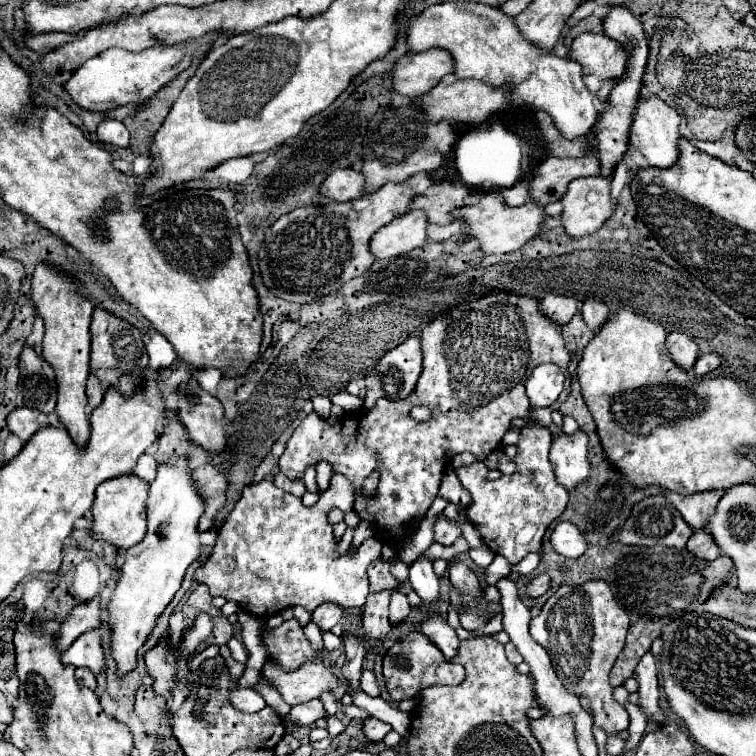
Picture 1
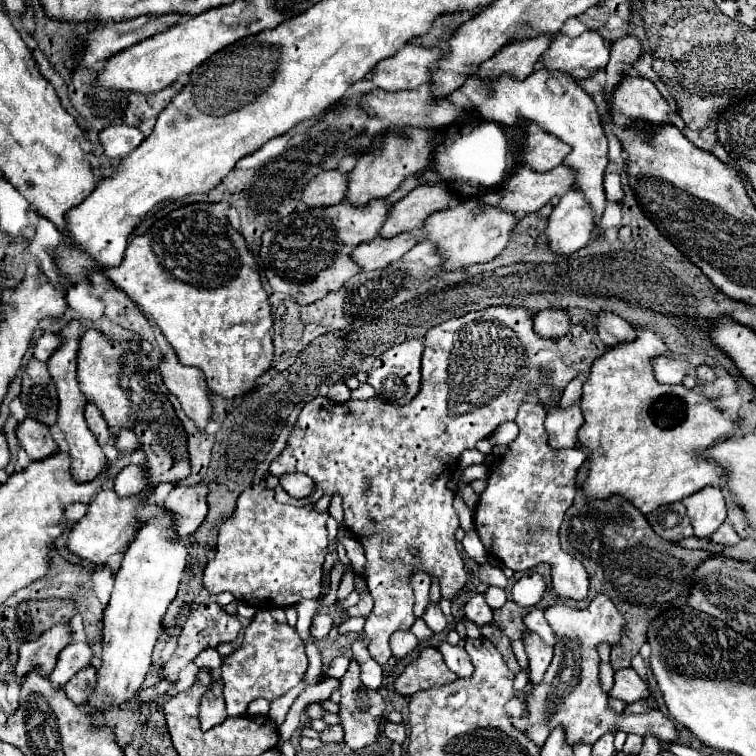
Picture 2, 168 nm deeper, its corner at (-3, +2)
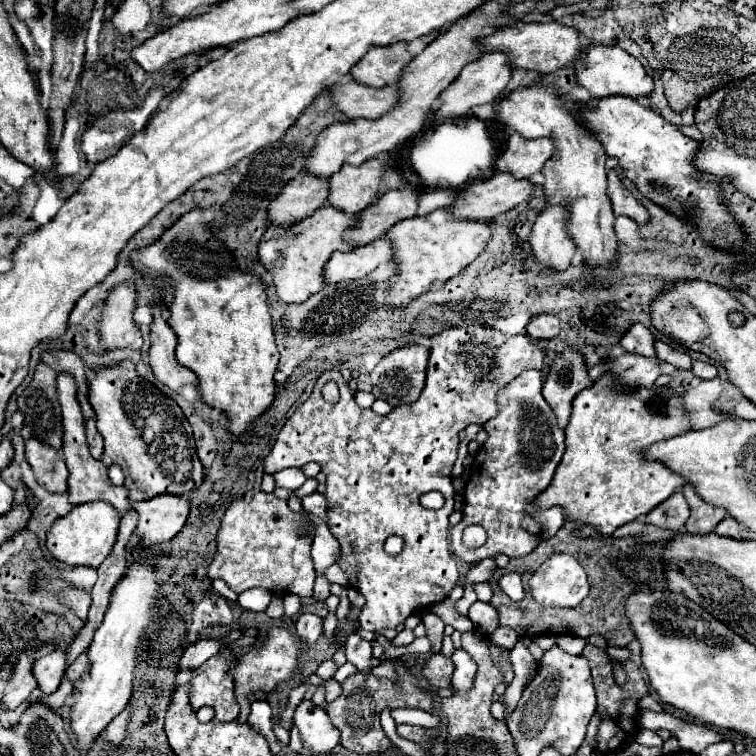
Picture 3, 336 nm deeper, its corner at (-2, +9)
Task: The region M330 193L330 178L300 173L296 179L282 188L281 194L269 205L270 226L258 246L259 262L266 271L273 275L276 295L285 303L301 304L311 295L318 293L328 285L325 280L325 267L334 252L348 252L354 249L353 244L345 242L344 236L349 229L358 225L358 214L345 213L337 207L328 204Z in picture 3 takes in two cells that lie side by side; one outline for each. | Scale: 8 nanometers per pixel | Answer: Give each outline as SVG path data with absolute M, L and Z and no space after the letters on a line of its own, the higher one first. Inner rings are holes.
M300 173L282 188L281 194L269 205L269 222L289 226L328 204L330 178Z
M332 205L319 207L313 214L301 219L298 223L289 226L278 226L272 224L262 237L258 246L259 262L265 267L266 271L273 275L274 288L276 295L285 303L301 304L307 301L311 295L318 293L328 285L325 280L325 267L334 252L348 252L354 249L353 244L345 242L344 236L349 229L358 225L358 214L345 213Z

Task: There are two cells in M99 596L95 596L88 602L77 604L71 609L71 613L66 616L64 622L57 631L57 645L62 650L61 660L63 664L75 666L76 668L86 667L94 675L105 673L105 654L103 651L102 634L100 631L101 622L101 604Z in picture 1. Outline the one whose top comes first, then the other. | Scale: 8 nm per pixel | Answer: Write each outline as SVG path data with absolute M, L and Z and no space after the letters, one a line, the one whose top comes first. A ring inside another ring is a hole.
M95 596L88 602L77 604L71 609L71 613L66 616L64 622L59 626L57 631L57 645L59 650L66 651L71 644L91 629L100 629L101 622L101 604L99 596Z
M91 629L81 634L69 649L62 651L63 664L89 668L94 675L104 674L106 664L101 637L100 629Z

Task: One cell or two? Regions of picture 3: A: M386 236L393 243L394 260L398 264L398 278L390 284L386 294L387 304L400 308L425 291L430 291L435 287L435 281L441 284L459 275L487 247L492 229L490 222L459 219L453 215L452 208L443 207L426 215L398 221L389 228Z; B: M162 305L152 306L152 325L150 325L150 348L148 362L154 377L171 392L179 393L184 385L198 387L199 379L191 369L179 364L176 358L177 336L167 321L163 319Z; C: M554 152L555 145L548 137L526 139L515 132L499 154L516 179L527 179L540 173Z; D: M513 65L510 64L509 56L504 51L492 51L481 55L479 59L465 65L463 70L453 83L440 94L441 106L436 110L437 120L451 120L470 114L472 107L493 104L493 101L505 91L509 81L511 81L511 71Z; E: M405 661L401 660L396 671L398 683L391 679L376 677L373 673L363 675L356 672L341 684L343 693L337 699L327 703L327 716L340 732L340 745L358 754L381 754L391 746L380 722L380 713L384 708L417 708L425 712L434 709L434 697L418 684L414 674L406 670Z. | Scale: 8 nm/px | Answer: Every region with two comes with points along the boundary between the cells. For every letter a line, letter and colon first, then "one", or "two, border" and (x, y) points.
A: one
B: one
C: one
D: one
E: one

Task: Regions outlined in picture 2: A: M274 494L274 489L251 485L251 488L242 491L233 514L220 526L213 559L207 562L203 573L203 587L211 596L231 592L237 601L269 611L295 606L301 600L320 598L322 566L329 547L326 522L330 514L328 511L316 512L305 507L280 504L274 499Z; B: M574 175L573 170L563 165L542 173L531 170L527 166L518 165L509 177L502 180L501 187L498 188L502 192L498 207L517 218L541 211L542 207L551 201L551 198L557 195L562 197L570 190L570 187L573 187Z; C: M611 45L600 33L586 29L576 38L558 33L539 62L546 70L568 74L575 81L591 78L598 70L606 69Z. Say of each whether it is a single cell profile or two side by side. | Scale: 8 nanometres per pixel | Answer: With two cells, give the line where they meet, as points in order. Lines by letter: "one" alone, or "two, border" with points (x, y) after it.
A: one
B: one
C: one

